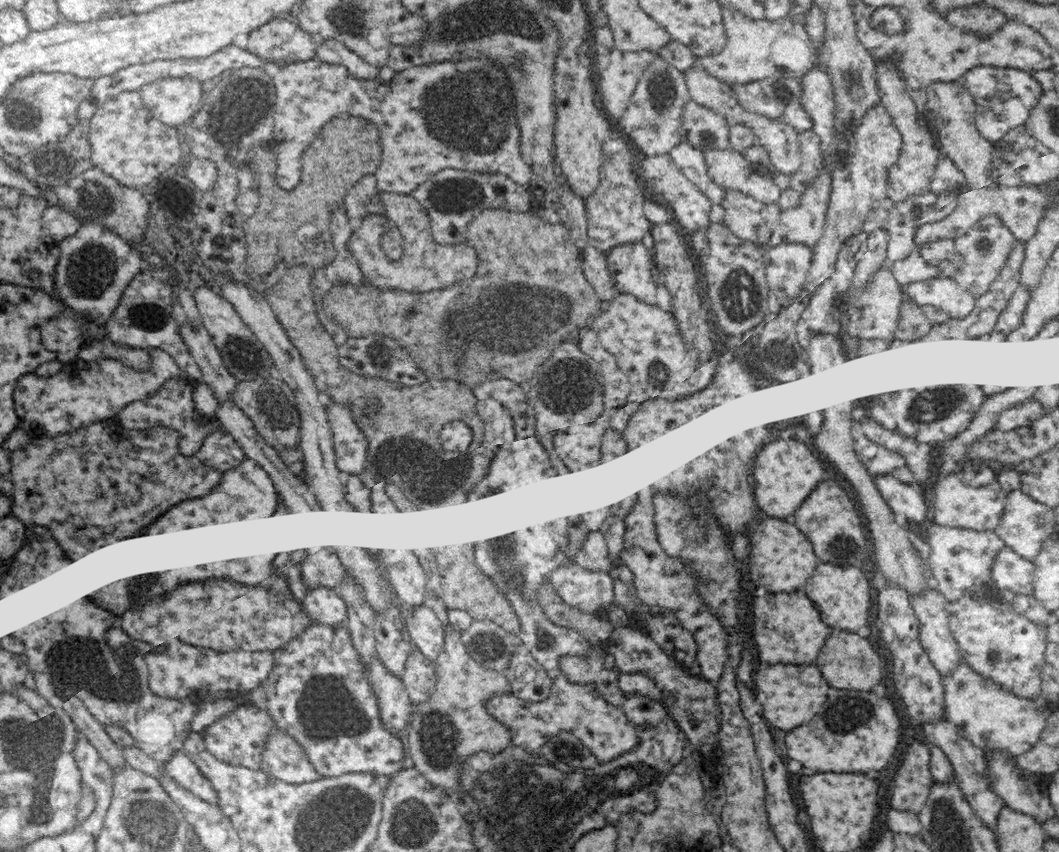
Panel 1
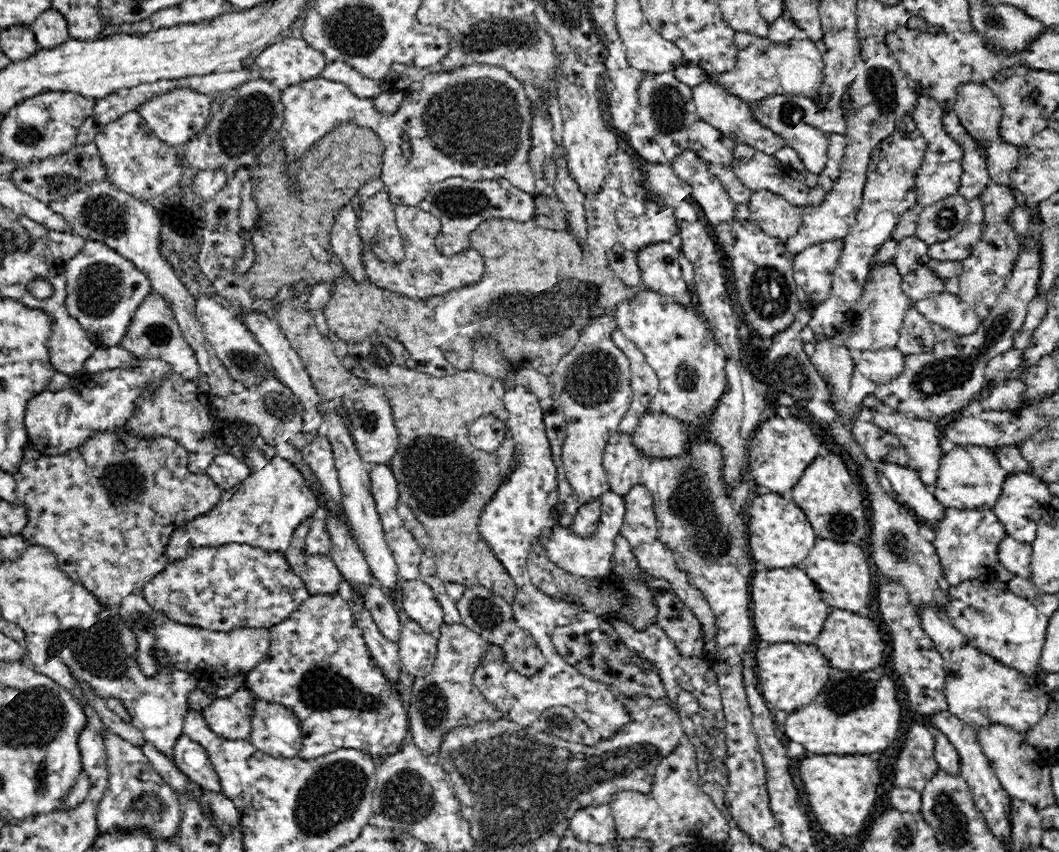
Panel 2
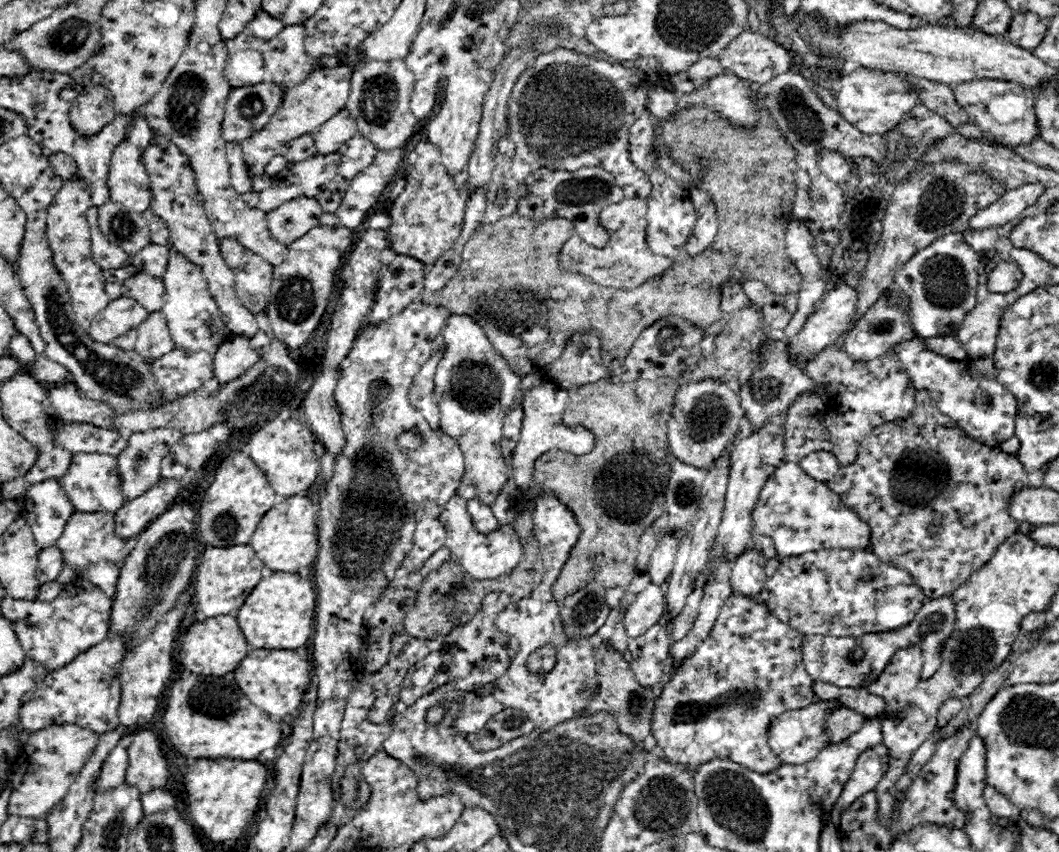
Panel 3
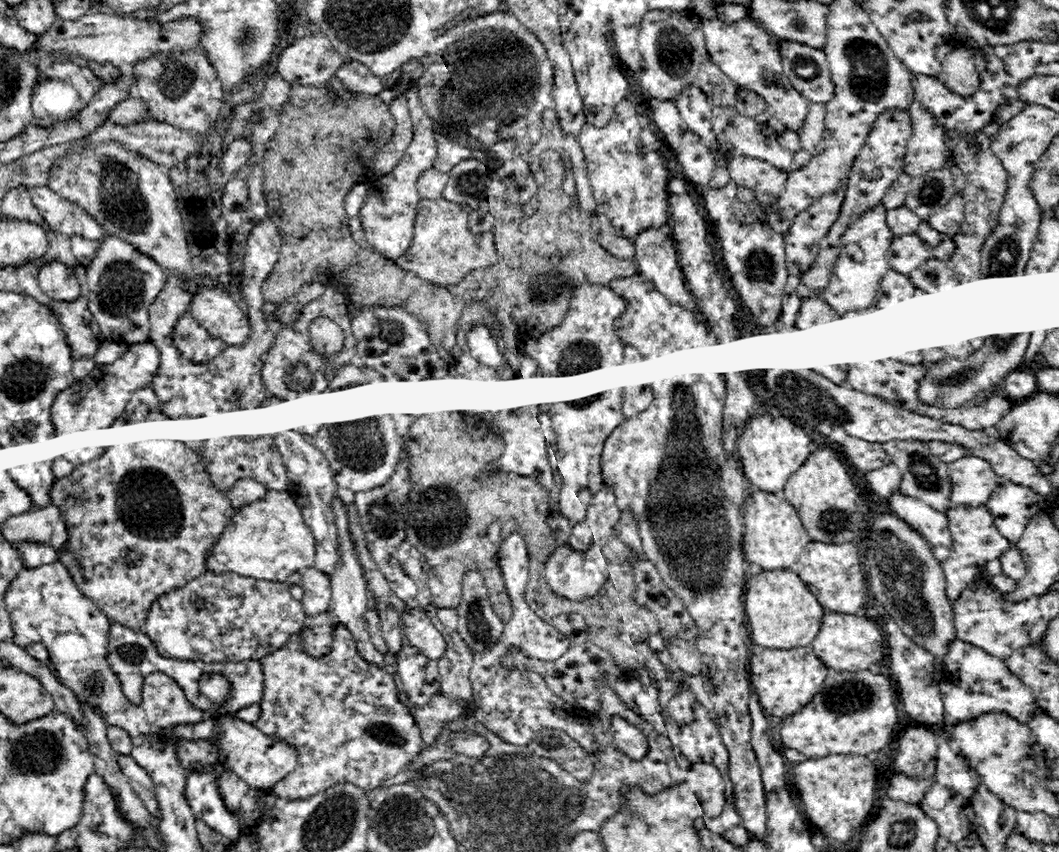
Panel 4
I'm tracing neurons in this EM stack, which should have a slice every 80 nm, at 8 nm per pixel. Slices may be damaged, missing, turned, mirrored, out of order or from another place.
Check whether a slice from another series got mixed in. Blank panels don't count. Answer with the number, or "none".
none

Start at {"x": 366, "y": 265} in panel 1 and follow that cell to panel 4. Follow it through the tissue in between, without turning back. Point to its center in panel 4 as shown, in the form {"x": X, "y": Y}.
{"x": 444, "y": 251}

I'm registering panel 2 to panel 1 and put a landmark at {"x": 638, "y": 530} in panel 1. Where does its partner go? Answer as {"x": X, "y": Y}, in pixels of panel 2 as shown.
{"x": 632, "y": 505}

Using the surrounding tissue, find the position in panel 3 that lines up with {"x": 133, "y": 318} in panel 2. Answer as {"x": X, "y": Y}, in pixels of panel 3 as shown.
{"x": 914, "y": 310}

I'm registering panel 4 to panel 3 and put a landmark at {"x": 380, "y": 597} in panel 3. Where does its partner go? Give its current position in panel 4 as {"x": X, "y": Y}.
{"x": 676, "y": 598}

